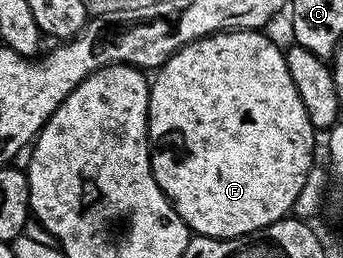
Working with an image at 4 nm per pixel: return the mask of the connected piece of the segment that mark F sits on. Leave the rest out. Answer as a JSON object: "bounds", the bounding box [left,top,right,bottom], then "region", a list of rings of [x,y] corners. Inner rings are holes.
{"bounds":[147,28,317,240],"region":[[[241,28],[230,32],[214,32],[212,36],[203,36],[192,44],[178,48],[154,73],[150,81],[151,97],[147,103],[147,134],[151,147],[151,169],[155,181],[167,195],[179,217],[186,222],[192,233],[212,236],[218,240],[228,240],[234,236],[247,236],[250,232],[261,230],[273,222],[284,219],[292,211],[297,196],[305,185],[306,175],[313,171],[311,155],[315,152],[317,129],[309,122],[309,114],[289,78],[289,66],[284,49],[278,48],[263,30]]]}

